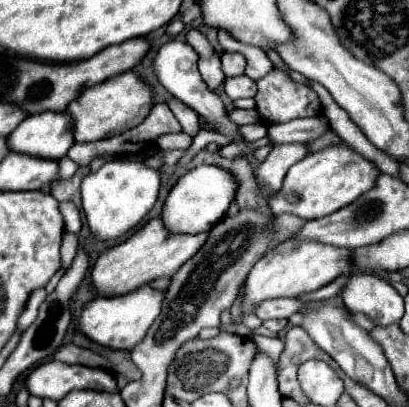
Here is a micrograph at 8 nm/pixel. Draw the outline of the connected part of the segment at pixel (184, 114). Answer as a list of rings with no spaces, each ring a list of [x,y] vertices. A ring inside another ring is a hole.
[[[168,98],[168,100],[166,100],[166,104],[170,106],[170,110],[174,112],[174,116],[176,116],[176,118],[178,118],[178,122],[182,124],[182,130],[184,130],[186,134],[190,134],[190,136],[196,136],[196,134],[198,134],[198,130],[200,130],[198,114],[196,114],[190,106],[182,104],[182,102],[180,102],[180,100],[176,100],[176,98]]]

